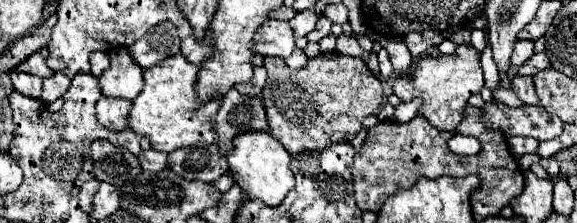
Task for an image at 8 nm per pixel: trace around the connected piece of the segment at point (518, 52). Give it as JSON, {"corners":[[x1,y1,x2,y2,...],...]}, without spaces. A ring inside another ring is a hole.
{"corners":[[517,40,511,54,511,66,521,66,527,58,531,58,531,54,533,54,533,42]]}

